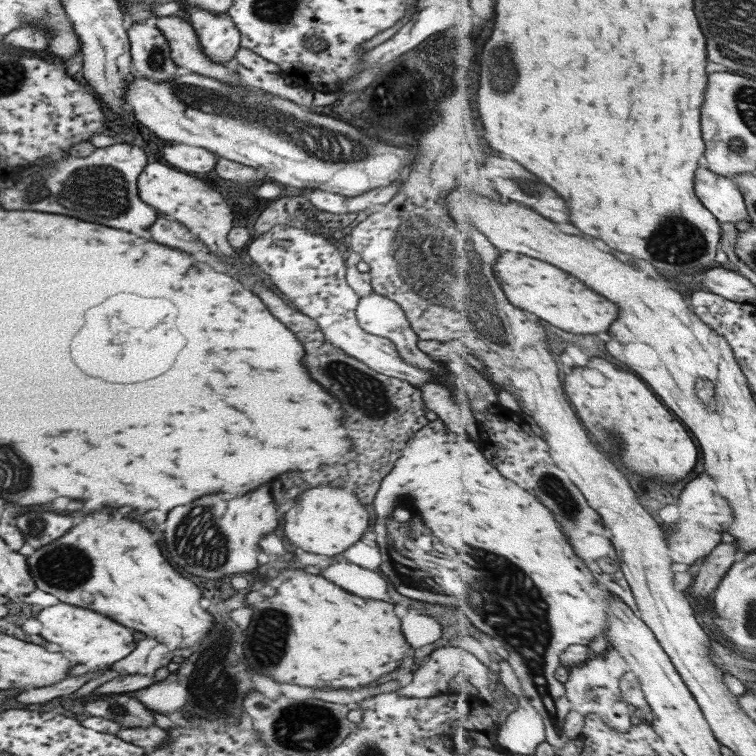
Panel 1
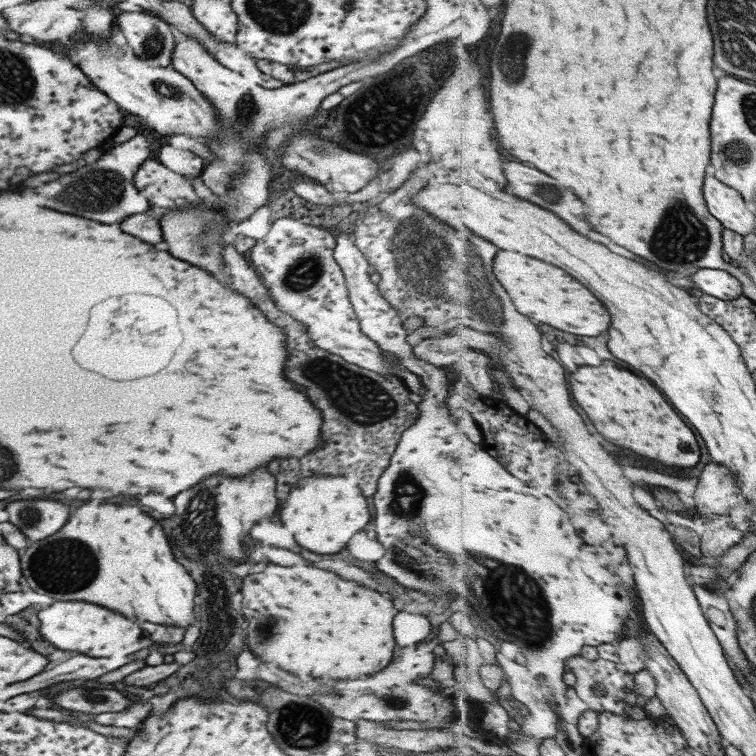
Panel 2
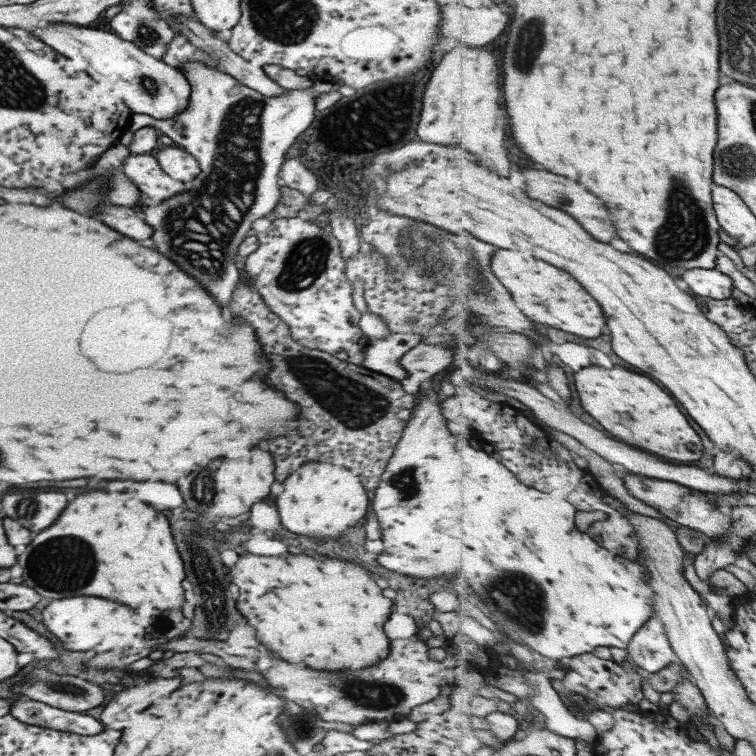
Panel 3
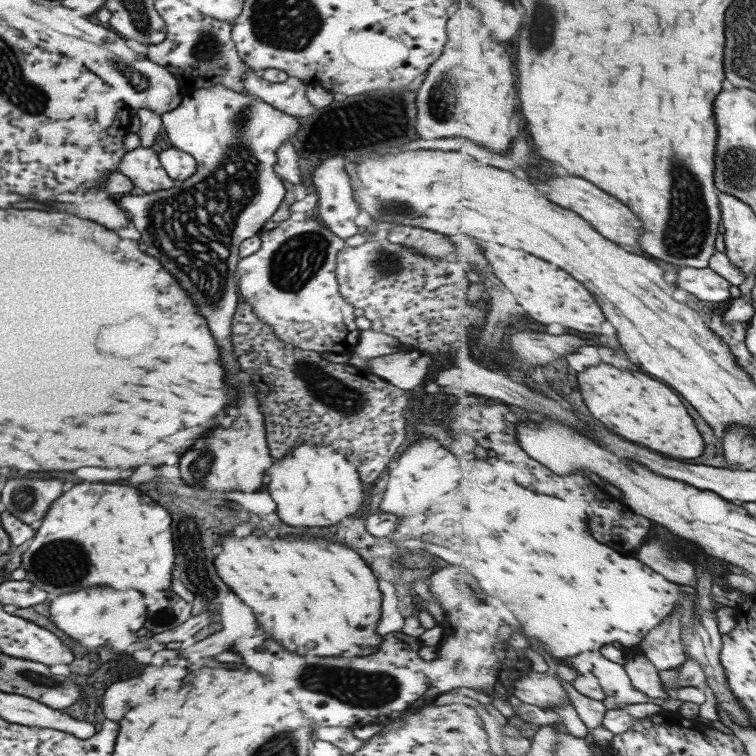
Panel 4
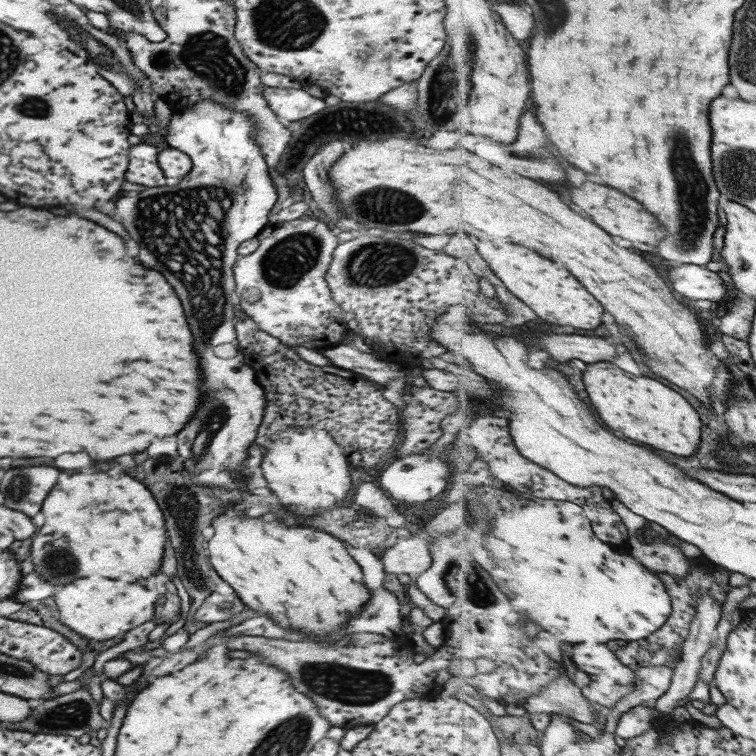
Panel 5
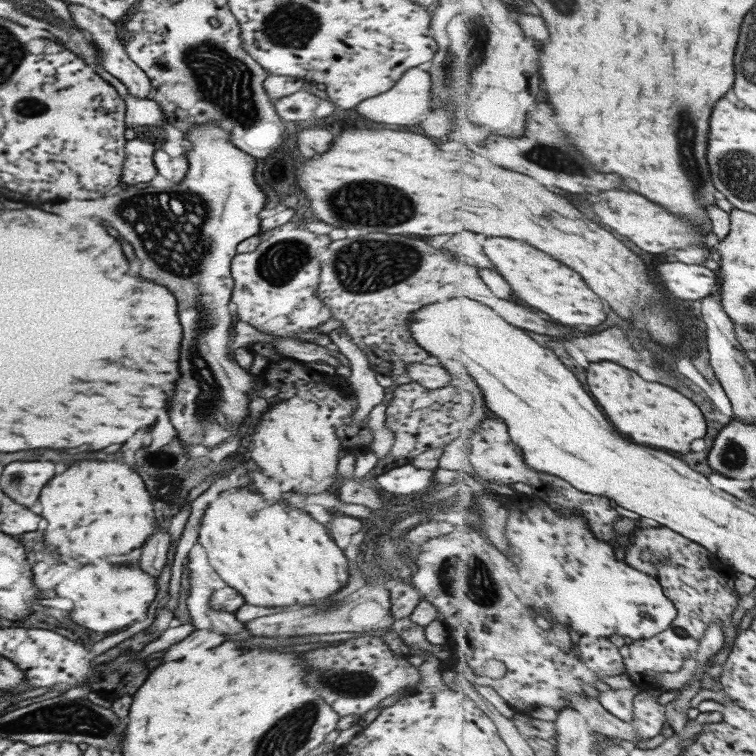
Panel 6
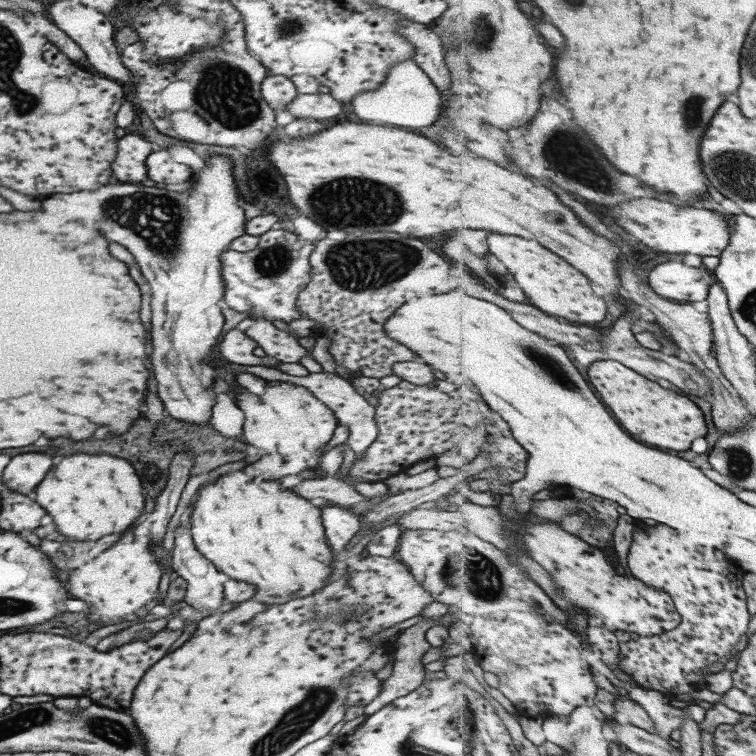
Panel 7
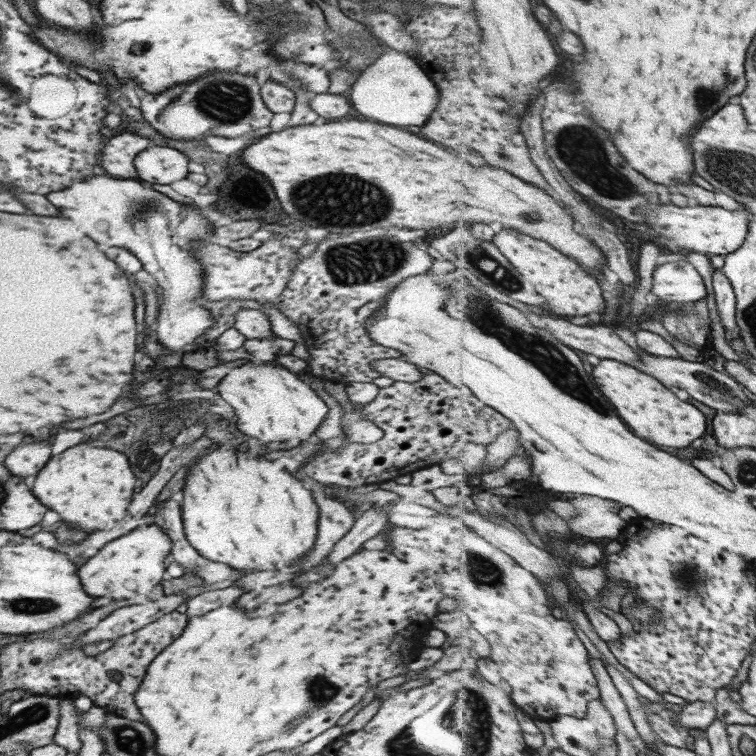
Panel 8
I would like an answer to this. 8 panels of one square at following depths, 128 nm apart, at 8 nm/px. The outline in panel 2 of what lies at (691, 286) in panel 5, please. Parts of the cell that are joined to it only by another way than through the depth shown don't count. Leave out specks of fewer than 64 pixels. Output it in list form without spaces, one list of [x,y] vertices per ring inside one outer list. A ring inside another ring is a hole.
[[[702,268],[692,277],[703,293],[717,296],[722,300],[731,301],[744,296],[742,282],[726,270]]]

